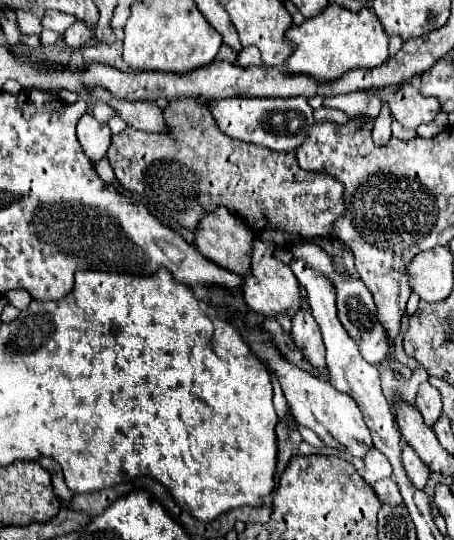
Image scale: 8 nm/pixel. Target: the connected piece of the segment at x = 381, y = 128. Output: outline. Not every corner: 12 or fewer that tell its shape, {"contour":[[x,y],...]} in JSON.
{"contour":[[383,103],[381,115],[373,123],[375,145],[391,139],[391,113]]}

